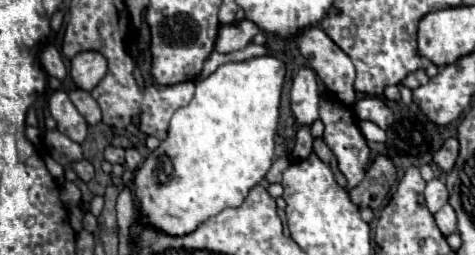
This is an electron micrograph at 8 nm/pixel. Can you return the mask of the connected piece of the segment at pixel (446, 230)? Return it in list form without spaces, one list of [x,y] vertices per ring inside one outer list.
[[[444,204],[438,212],[436,212],[436,224],[440,228],[442,234],[452,234],[456,230],[456,214],[452,210],[450,204]]]

